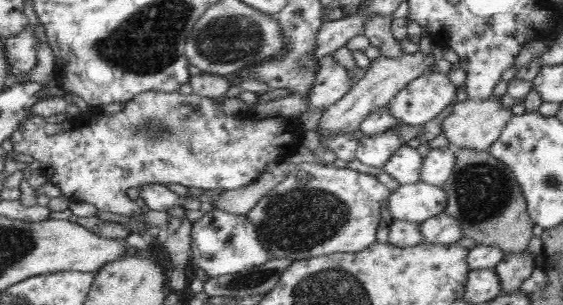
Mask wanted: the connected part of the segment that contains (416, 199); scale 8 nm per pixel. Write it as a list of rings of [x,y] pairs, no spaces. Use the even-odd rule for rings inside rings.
[[[419,181],[400,185],[389,197],[389,209],[393,221],[403,220],[421,223],[444,211],[447,194],[442,187]]]

